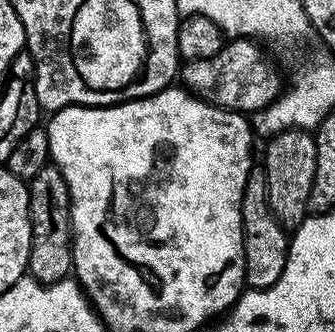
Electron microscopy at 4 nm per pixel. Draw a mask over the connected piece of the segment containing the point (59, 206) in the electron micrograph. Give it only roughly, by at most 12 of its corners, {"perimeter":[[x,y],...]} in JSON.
{"perimeter":[[48,163],[27,185],[40,285],[72,276],[71,196]]}

